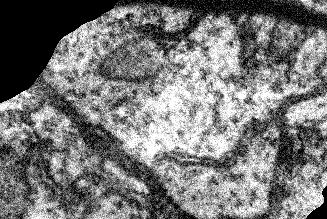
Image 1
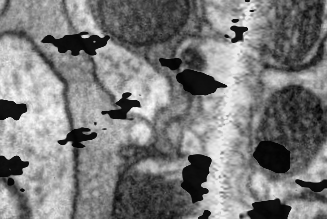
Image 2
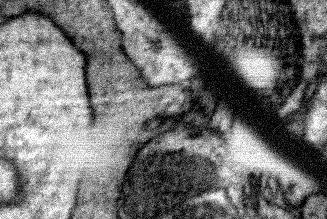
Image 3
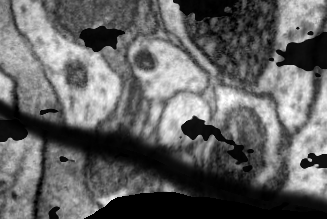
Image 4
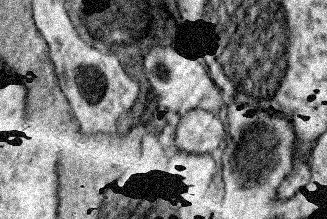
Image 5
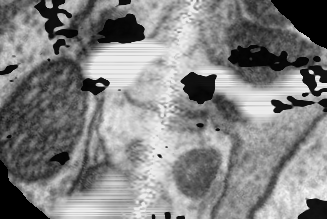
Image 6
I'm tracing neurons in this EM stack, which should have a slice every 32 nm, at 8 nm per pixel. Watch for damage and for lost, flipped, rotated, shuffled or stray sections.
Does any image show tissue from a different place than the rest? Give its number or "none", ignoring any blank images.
1

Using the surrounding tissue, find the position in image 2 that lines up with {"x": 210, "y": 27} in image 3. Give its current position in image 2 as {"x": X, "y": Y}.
{"x": 226, "y": 5}

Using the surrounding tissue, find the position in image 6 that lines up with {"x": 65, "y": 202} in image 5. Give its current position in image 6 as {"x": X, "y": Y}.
{"x": 304, "y": 120}

